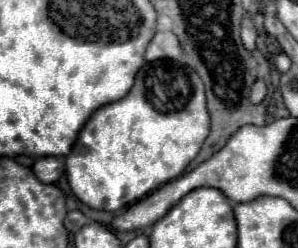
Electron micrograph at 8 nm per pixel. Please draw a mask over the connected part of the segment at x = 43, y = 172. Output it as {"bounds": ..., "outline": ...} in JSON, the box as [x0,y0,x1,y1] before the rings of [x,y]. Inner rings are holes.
{"bounds":[33,156,63,184],"outline":[[[47,156],[47,158],[37,158],[35,164],[33,164],[33,172],[35,176],[43,182],[43,184],[53,184],[59,180],[59,176],[63,174],[63,164],[53,158],[53,156]]]}

